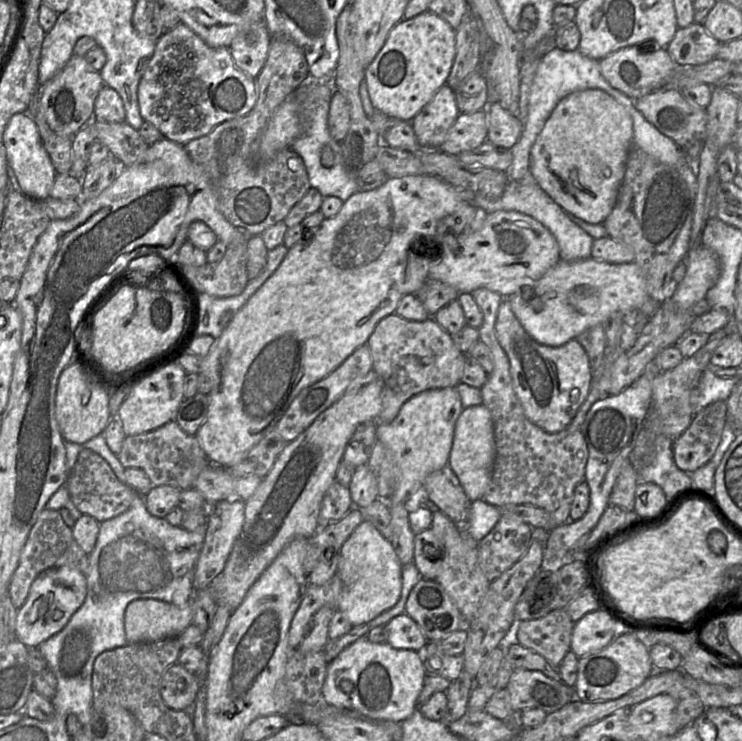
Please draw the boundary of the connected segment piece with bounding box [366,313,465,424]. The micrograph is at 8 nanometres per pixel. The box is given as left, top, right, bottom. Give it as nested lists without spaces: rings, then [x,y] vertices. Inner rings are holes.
[[[396,313],[384,317],[376,325],[366,343],[372,356],[373,370],[382,378],[382,408],[375,422],[388,424],[398,415],[402,405],[416,394],[436,388],[456,387],[461,381],[464,356],[446,332],[433,317],[418,322],[402,318]]]

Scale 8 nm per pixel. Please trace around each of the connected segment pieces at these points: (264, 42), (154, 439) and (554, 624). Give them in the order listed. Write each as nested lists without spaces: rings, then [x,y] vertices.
[[[265,21],[246,22],[228,49],[236,66],[256,79],[267,59],[270,42],[271,34]]]
[[[175,420],[147,433],[126,436],[117,456],[124,468],[143,470],[153,486],[170,485],[180,490],[193,488],[197,476],[210,464],[197,437],[185,433]]]
[[[556,609],[542,618],[518,622],[512,633],[512,639],[522,646],[534,650],[553,667],[558,668],[566,654],[571,650],[574,624],[566,609]]]

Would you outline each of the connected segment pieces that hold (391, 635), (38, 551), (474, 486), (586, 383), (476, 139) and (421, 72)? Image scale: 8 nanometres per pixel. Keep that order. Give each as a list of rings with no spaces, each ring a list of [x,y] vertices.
[[[406,613],[391,619],[386,625],[387,640],[395,649],[422,651],[428,640],[418,624]]]
[[[46,507],[29,532],[8,587],[8,594],[15,608],[19,609],[25,603],[30,587],[40,573],[60,566],[70,566],[84,573],[89,567],[89,555],[78,546],[72,529],[66,525],[60,512]]]
[[[484,405],[465,408],[455,424],[453,444],[448,466],[456,474],[470,501],[482,500],[491,481],[496,456],[491,413]]]
[[[507,298],[500,303],[495,332],[508,356],[513,388],[526,417],[548,433],[566,429],[591,388],[592,370],[583,346],[576,339],[558,347],[538,343],[523,328]]]
[[[486,108],[473,113],[460,113],[446,139],[438,148],[452,156],[477,148],[487,141],[488,120]]]
[[[429,10],[396,24],[377,56],[365,67],[364,80],[374,108],[387,116],[412,121],[446,84],[455,59],[455,39],[456,30]]]

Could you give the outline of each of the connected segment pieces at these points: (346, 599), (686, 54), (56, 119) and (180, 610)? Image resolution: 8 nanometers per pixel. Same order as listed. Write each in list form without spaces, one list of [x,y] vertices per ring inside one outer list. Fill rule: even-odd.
[[[363,521],[343,543],[339,551],[336,575],[342,582],[342,591],[336,605],[352,626],[363,625],[392,608],[399,600],[402,591],[402,563],[393,545],[369,521]]]
[[[693,22],[688,27],[677,29],[666,50],[677,65],[693,66],[713,60],[720,46],[721,43],[706,31],[702,23]]]
[[[72,55],[66,65],[42,86],[39,102],[48,126],[61,136],[73,137],[81,128],[92,121],[95,100],[104,85],[100,73],[87,63],[84,56]]]
[[[137,599],[128,604],[124,614],[128,643],[178,637],[192,623],[191,602],[176,606],[157,599]]]

